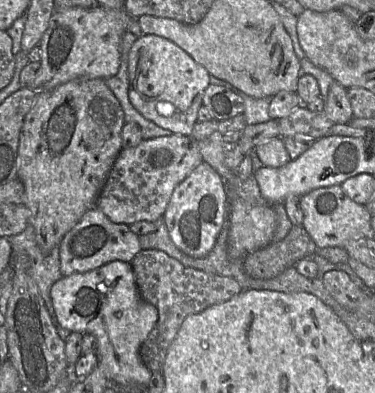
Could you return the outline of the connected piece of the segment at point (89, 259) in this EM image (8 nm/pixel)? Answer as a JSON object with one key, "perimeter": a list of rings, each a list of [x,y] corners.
{"perimeter":[[[93,207],[64,235],[58,249],[61,273],[68,276],[91,271],[115,260],[130,263],[142,247],[139,236],[127,224],[112,222],[100,209]]]}

